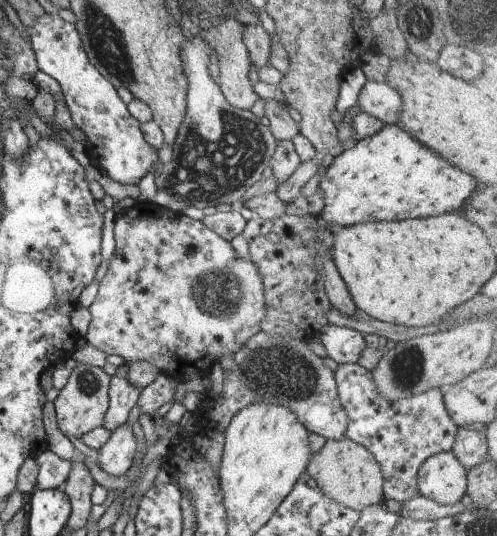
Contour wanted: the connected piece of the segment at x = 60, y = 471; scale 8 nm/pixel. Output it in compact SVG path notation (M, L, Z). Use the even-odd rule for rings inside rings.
M47 447L35 456L35 458L39 465L36 489L56 489L62 485L63 481L67 480L71 470L71 460L58 457Z

